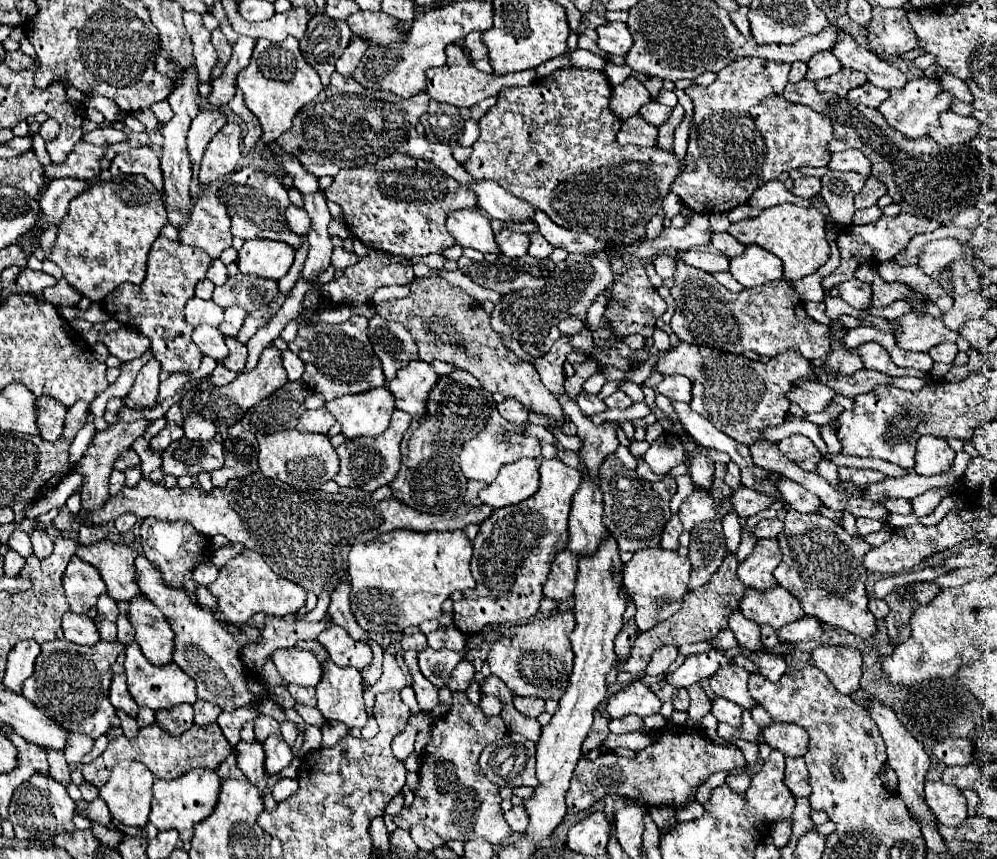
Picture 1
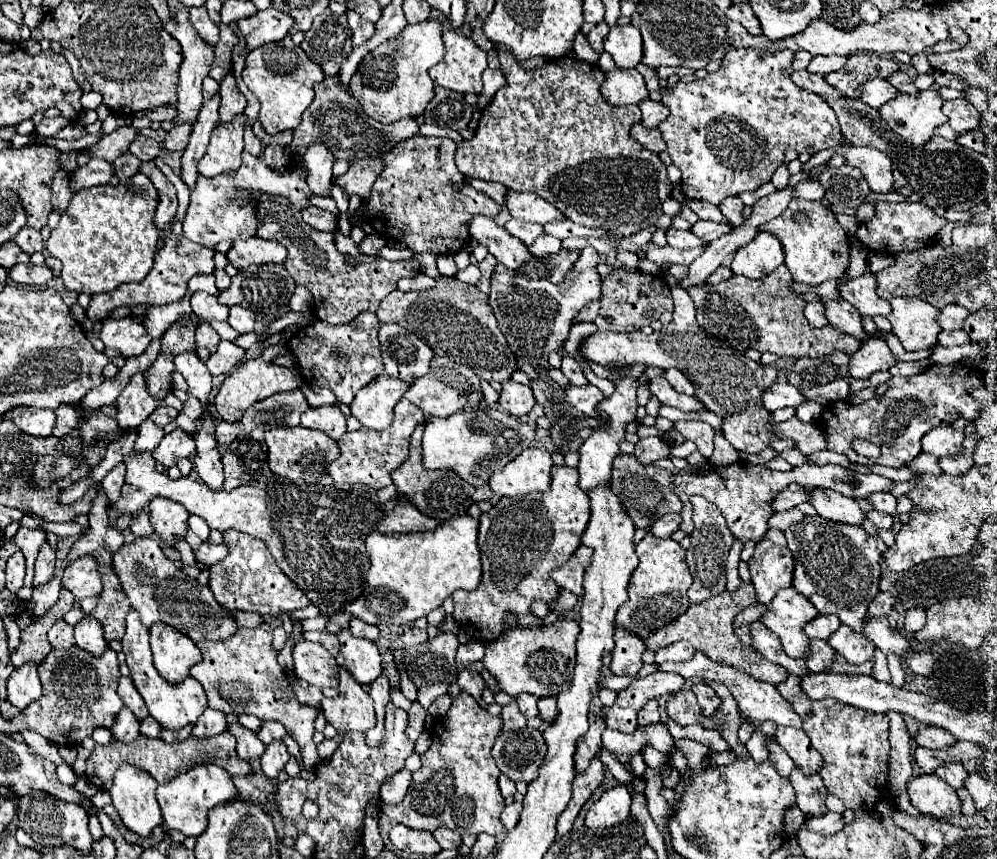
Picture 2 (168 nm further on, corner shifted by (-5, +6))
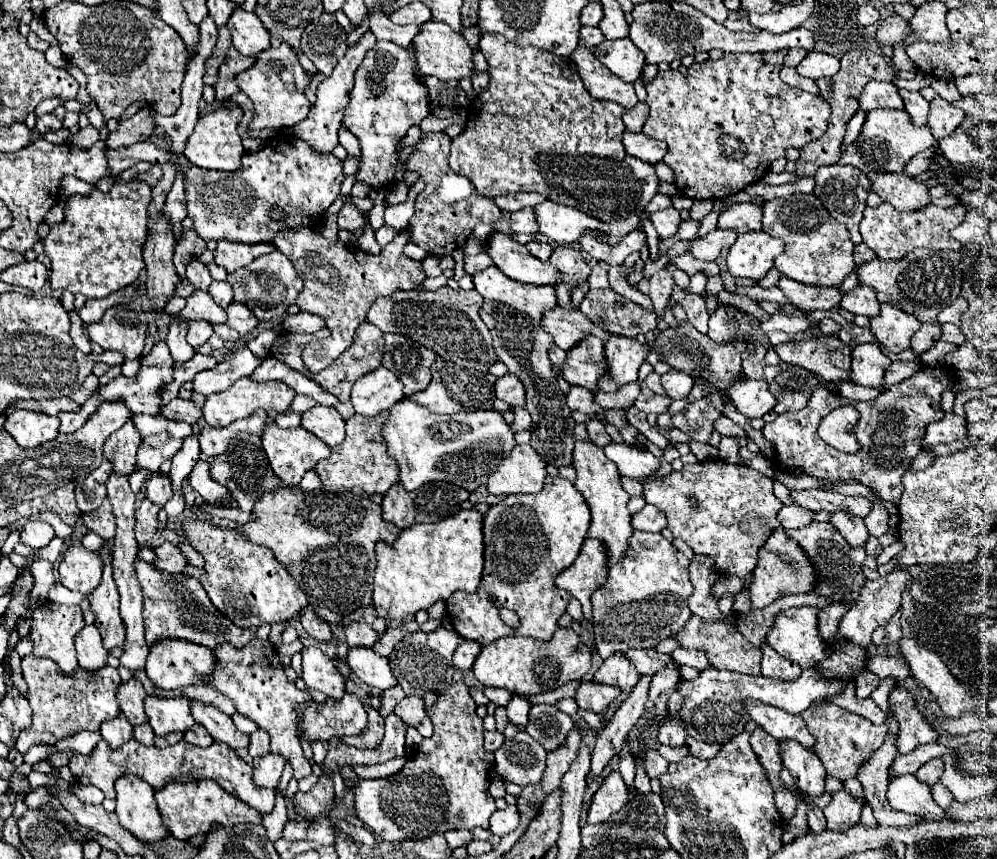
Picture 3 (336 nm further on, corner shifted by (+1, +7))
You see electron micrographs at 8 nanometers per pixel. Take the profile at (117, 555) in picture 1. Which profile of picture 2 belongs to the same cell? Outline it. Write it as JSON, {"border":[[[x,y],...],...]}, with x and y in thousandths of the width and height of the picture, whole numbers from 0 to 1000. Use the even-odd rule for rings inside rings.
{"border":[[[148,625],[122,634],[120,644],[114,644],[114,665],[122,676],[122,686],[126,688],[130,704],[138,709],[140,721],[146,730],[152,730],[154,725],[164,725],[189,739],[195,749],[205,744],[225,746],[237,739],[237,723],[229,716],[227,709],[223,709],[223,704],[215,700],[211,683],[201,681],[197,674],[179,662],[164,646],[156,627]]]}

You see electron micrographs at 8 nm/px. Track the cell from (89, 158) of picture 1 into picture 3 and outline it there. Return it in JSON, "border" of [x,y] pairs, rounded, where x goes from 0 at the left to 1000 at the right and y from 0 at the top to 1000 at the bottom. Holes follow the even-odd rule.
{"border":[[[142,126],[134,135],[124,140],[118,151],[108,156],[106,172],[108,175],[116,175],[116,172],[132,170],[136,165],[144,165],[152,156],[152,149],[154,149],[154,142],[152,142],[148,128]]]}

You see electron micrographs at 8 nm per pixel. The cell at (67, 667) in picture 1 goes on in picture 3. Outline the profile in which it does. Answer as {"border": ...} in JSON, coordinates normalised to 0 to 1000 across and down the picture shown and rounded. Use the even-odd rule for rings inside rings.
{"border":[[[28,761],[22,766],[22,785],[28,796],[28,817],[34,827],[32,845],[24,847],[16,861],[16,871],[24,878],[34,866],[56,866],[62,859],[70,859],[82,850],[100,850],[100,843],[120,829],[116,815],[116,801],[102,801],[102,778],[96,782],[80,780],[76,796],[76,782],[64,787],[56,771]]]}

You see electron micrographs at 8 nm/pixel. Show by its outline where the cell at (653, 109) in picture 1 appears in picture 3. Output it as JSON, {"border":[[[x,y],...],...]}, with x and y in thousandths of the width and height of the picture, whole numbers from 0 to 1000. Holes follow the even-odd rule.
{"border":[[[640,119],[636,126],[628,128],[624,135],[624,140],[632,154],[644,154],[648,137],[650,137],[650,121],[648,119]]]}

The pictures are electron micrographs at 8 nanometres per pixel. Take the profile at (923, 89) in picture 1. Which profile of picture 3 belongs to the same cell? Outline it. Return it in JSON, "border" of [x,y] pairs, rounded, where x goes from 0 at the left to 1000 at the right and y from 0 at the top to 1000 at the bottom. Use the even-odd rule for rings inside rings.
{"border":[[[879,126],[869,133],[869,142],[865,149],[865,156],[861,163],[847,175],[843,191],[855,191],[863,196],[867,203],[871,200],[903,200],[915,182],[921,177],[931,175],[933,170],[939,170],[935,154],[931,147],[919,147],[915,140],[911,140],[909,128],[897,128],[897,126]]]}

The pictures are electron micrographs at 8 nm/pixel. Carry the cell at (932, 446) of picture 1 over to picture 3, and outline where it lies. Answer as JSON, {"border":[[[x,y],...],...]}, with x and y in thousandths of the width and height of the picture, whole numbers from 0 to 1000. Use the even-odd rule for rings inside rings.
{"border":[[[955,480],[955,482],[947,482],[945,489],[931,494],[925,517],[927,519],[955,517],[959,512],[965,512],[967,508],[969,508],[969,489]]]}

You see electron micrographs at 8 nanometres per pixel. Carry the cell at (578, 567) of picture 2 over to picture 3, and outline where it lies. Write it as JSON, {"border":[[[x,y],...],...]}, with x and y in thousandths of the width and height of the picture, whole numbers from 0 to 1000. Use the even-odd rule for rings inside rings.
{"border":[[[588,626],[584,633],[584,640],[580,645],[580,652],[570,659],[562,671],[558,673],[558,682],[564,687],[570,687],[584,705],[586,724],[594,730],[594,703],[592,694],[594,689],[604,682],[608,675],[608,647],[604,631],[598,626]]]}

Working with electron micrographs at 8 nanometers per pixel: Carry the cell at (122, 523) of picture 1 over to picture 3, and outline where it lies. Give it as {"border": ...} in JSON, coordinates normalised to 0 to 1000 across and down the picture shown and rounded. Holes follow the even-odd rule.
{"border":[[[96,594],[92,598],[84,598],[82,601],[84,610],[88,612],[88,617],[96,619],[98,624],[102,624],[104,629],[112,629],[114,624],[114,615],[116,615],[116,603],[112,601],[112,596],[106,596],[106,594]]]}

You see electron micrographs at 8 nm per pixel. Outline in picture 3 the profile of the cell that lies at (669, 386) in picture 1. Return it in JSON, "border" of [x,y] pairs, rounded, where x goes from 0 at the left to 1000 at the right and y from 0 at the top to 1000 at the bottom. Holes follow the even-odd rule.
{"border":[[[672,431],[672,433],[664,435],[664,449],[668,452],[668,456],[674,466],[682,466],[682,463],[692,459],[696,445],[690,435],[680,433],[680,431]]]}

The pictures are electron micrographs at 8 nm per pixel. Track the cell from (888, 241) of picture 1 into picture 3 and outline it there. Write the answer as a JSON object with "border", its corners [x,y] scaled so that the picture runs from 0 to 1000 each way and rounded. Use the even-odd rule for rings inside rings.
{"border":[[[885,235],[881,242],[867,244],[867,254],[863,258],[863,272],[867,284],[875,289],[883,303],[903,303],[921,286],[935,291],[947,291],[947,289],[963,291],[965,286],[959,279],[955,279],[953,268],[959,265],[967,256],[967,251],[969,242],[965,237],[959,237],[955,242],[941,242],[937,237],[931,237],[931,242],[923,242],[923,247],[899,247],[895,237]]]}

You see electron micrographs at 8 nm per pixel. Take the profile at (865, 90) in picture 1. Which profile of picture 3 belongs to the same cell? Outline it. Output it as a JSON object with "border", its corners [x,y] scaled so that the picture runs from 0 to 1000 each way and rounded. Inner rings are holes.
{"border":[[[871,95],[863,112],[863,128],[873,130],[877,126],[907,126],[901,102],[895,95]]]}

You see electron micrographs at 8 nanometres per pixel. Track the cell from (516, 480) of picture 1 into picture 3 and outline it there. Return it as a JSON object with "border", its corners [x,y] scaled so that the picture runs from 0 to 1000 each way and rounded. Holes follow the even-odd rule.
{"border":[[[530,517],[516,519],[512,531],[504,536],[499,547],[489,559],[489,573],[497,577],[508,575],[536,575],[546,568],[548,538]]]}

